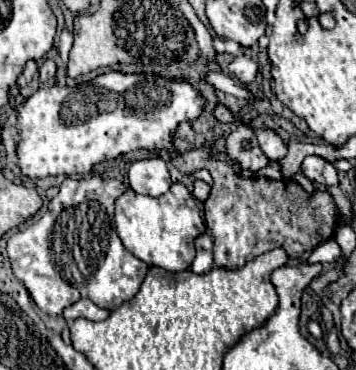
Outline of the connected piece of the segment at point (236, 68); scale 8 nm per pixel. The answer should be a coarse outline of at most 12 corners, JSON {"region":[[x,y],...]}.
{"region":[[245,55],[233,59],[229,69],[243,83],[257,75],[257,63]]}

